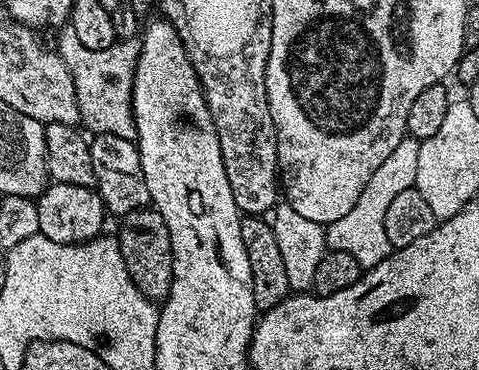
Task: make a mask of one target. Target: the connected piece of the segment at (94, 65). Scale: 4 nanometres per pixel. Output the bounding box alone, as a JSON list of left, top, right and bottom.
[57,28,142,141]

